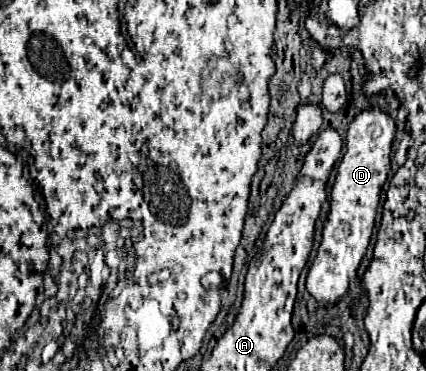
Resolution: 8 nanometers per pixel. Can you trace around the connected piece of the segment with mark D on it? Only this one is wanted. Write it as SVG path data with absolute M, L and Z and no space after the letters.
M380 109L362 111L348 127L346 153L338 165L338 173L332 185L330 211L322 229L322 241L306 275L306 291L318 301L320 307L330 307L340 301L340 297L348 291L350 279L356 275L356 269L366 253L374 231L380 191L390 171L390 149L394 133L394 121Z

